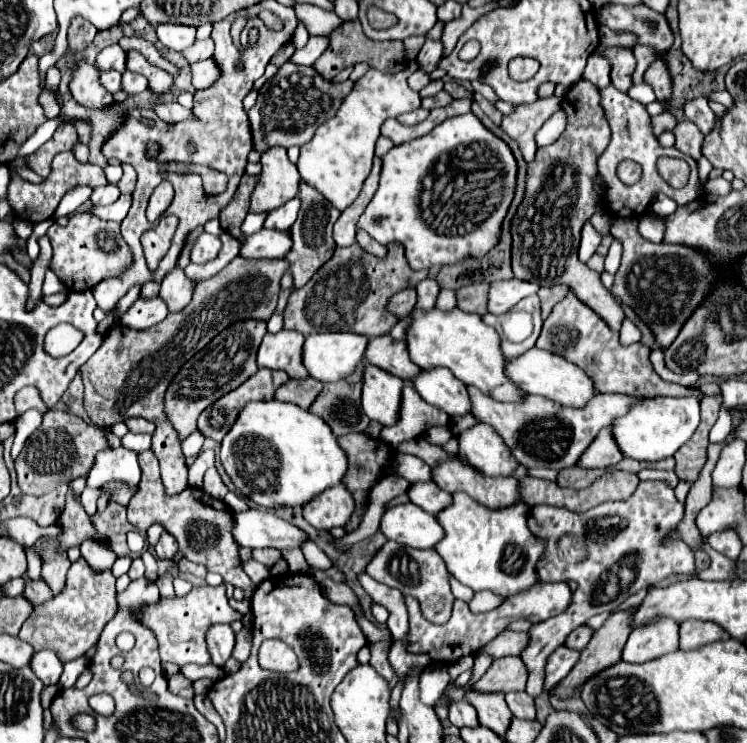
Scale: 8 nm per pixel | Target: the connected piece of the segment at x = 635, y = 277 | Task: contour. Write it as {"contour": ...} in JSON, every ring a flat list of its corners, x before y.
{"contour":[[636,217,616,219,610,233,624,243,622,263,616,273,612,293,630,305,642,321,646,321,656,335,656,343,666,349,676,339,680,325,688,319,688,313,692,313,692,309,696,309,696,305,706,297,708,289,712,289,718,279,716,269,708,265,708,257,704,257,704,253,684,249,684,245,650,243,642,239]]}

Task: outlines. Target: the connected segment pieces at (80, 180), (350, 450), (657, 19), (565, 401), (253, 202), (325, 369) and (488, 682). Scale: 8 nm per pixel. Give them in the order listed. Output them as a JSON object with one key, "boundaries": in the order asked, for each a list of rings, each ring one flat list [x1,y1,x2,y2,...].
{"boundaries":[[[64,151,58,153,52,159,52,171,42,183,34,185,30,181,22,181,20,177,12,177,10,183,8,183,6,199,8,199,16,219,22,219,22,221,28,221,28,223,40,223,40,221,50,219,54,215,60,199,74,185,90,185,91,188,94,188,108,185,108,181,106,181,106,175,104,175,104,171,99,166,92,163,78,163,72,151]],[[348,433,338,437,338,445,348,457,348,471,342,477,342,483,352,493,356,503,356,509,344,529,354,531,362,519,366,493,374,485,376,477,382,475,382,467,386,467,386,461,390,461,392,449,378,439,368,439,364,433]],[[604,5,600,9,600,17,608,29,616,33,632,33,638,45,652,47,660,57,664,57,674,43,674,33,666,21,666,15,656,13,646,5]],[[536,347,528,349,526,353,514,359,508,359,504,365,504,375,524,393,542,395,560,405,572,405,572,407,586,405,590,397,596,395,596,391,592,391,592,379,588,379,588,375,582,369,576,369,576,365,570,365,570,361,564,361,564,357,556,357,554,353]],[[272,147,260,159,262,171,250,195,250,213,270,213,298,195,300,173,290,163,286,149]],[[314,333,304,341,302,363,310,377,328,383,348,377,364,357,368,337,354,333]],[[500,657,494,659,490,669,482,675,482,679,472,689,484,693,524,691,526,679,528,679,528,671,520,657]]]}

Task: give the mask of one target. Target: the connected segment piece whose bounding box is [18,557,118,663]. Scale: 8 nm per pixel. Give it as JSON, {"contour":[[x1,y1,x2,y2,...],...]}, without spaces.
{"contour":[[80,557,68,571,66,587,62,593,54,595,46,603,34,607,32,615,22,625,18,637,28,641,34,651,52,649,62,663,78,659,88,653,90,647,96,645,104,625,116,615,116,577,112,577,111,570,98,573,94,571,84,557]]}

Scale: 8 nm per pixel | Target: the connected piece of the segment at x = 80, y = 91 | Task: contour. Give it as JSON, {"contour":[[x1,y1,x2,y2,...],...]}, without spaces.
{"contour":[[86,59,76,61,68,89,74,101,86,109,108,109,116,105,114,95,100,83,100,71]]}

